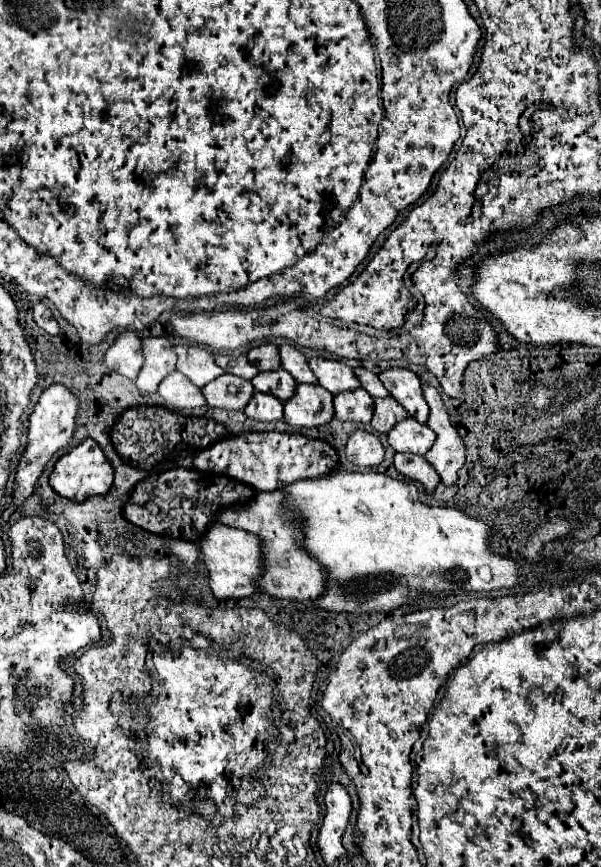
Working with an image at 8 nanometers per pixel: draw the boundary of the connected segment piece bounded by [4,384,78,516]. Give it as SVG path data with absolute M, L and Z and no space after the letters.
M52 384L46 388L40 396L40 400L34 406L34 412L28 418L28 444L26 450L16 466L16 478L14 478L14 492L12 492L12 504L6 508L4 516L10 516L32 492L38 476L42 474L46 462L54 456L56 450L70 444L72 434L76 430L76 412L78 412L78 398L70 394L70 390L62 384Z

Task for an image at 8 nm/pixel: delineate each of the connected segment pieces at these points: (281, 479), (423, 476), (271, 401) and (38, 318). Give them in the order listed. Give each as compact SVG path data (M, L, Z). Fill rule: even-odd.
M240 432L218 440L210 448L196 452L194 468L200 472L228 474L230 478L250 484L254 490L278 490L280 484L292 484L304 478L318 478L336 468L338 456L322 440L312 440L302 434L286 432Z
M396 454L394 458L394 468L412 478L412 480L418 480L428 494L434 492L434 488L438 486L440 482L440 476L434 472L434 468L426 462L424 456L414 456L414 454Z
M256 392L244 412L246 412L248 418L254 418L254 420L260 420L260 422L278 422L284 416L282 414L284 404L270 394Z
M36 302L36 304L32 306L32 316L34 316L34 322L36 322L36 324L46 332L46 334L56 336L56 334L60 332L58 322L54 320L54 316L52 316L50 308L48 308L48 306L44 306L42 302Z

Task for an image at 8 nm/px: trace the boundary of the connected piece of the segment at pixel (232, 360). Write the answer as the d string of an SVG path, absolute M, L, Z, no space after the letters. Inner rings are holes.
M216 354L216 364L222 366L226 372L230 374L236 374L240 378L246 378L246 380L252 380L260 370L254 368L248 358L244 354L240 356L228 356L228 354Z

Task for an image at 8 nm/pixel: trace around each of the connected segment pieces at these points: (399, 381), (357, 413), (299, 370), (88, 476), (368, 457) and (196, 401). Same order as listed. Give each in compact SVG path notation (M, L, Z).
M388 368L380 374L380 380L390 392L390 396L396 402L400 402L414 420L418 420L420 424L426 424L430 412L422 394L420 378L414 372L404 368Z
M358 388L358 392L342 392L342 396L334 396L334 408L338 420L370 424L374 414L374 398L364 388Z
M282 344L280 356L282 356L282 368L288 370L298 384L316 384L318 382L318 380L314 380L314 374L310 372L308 358L300 350L296 350L290 344Z
M86 438L76 448L72 448L68 454L64 454L56 462L56 466L50 474L50 486L54 488L54 492L58 492L60 496L70 498L74 502L84 502L90 496L106 494L112 486L112 480L114 480L114 470L110 466L110 462L106 460L104 452L98 448L98 444L92 438Z
M366 430L352 432L348 444L346 444L346 456L354 466L380 466L384 460L384 448L376 434L370 434Z
M180 372L166 376L166 380L158 388L158 394L174 408L200 408L206 404L202 390Z

